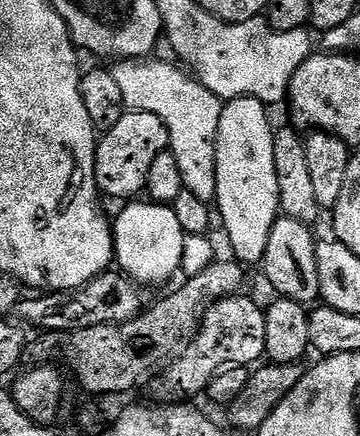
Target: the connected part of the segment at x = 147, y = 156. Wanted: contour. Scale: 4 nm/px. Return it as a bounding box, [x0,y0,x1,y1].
[95,111,169,202]

